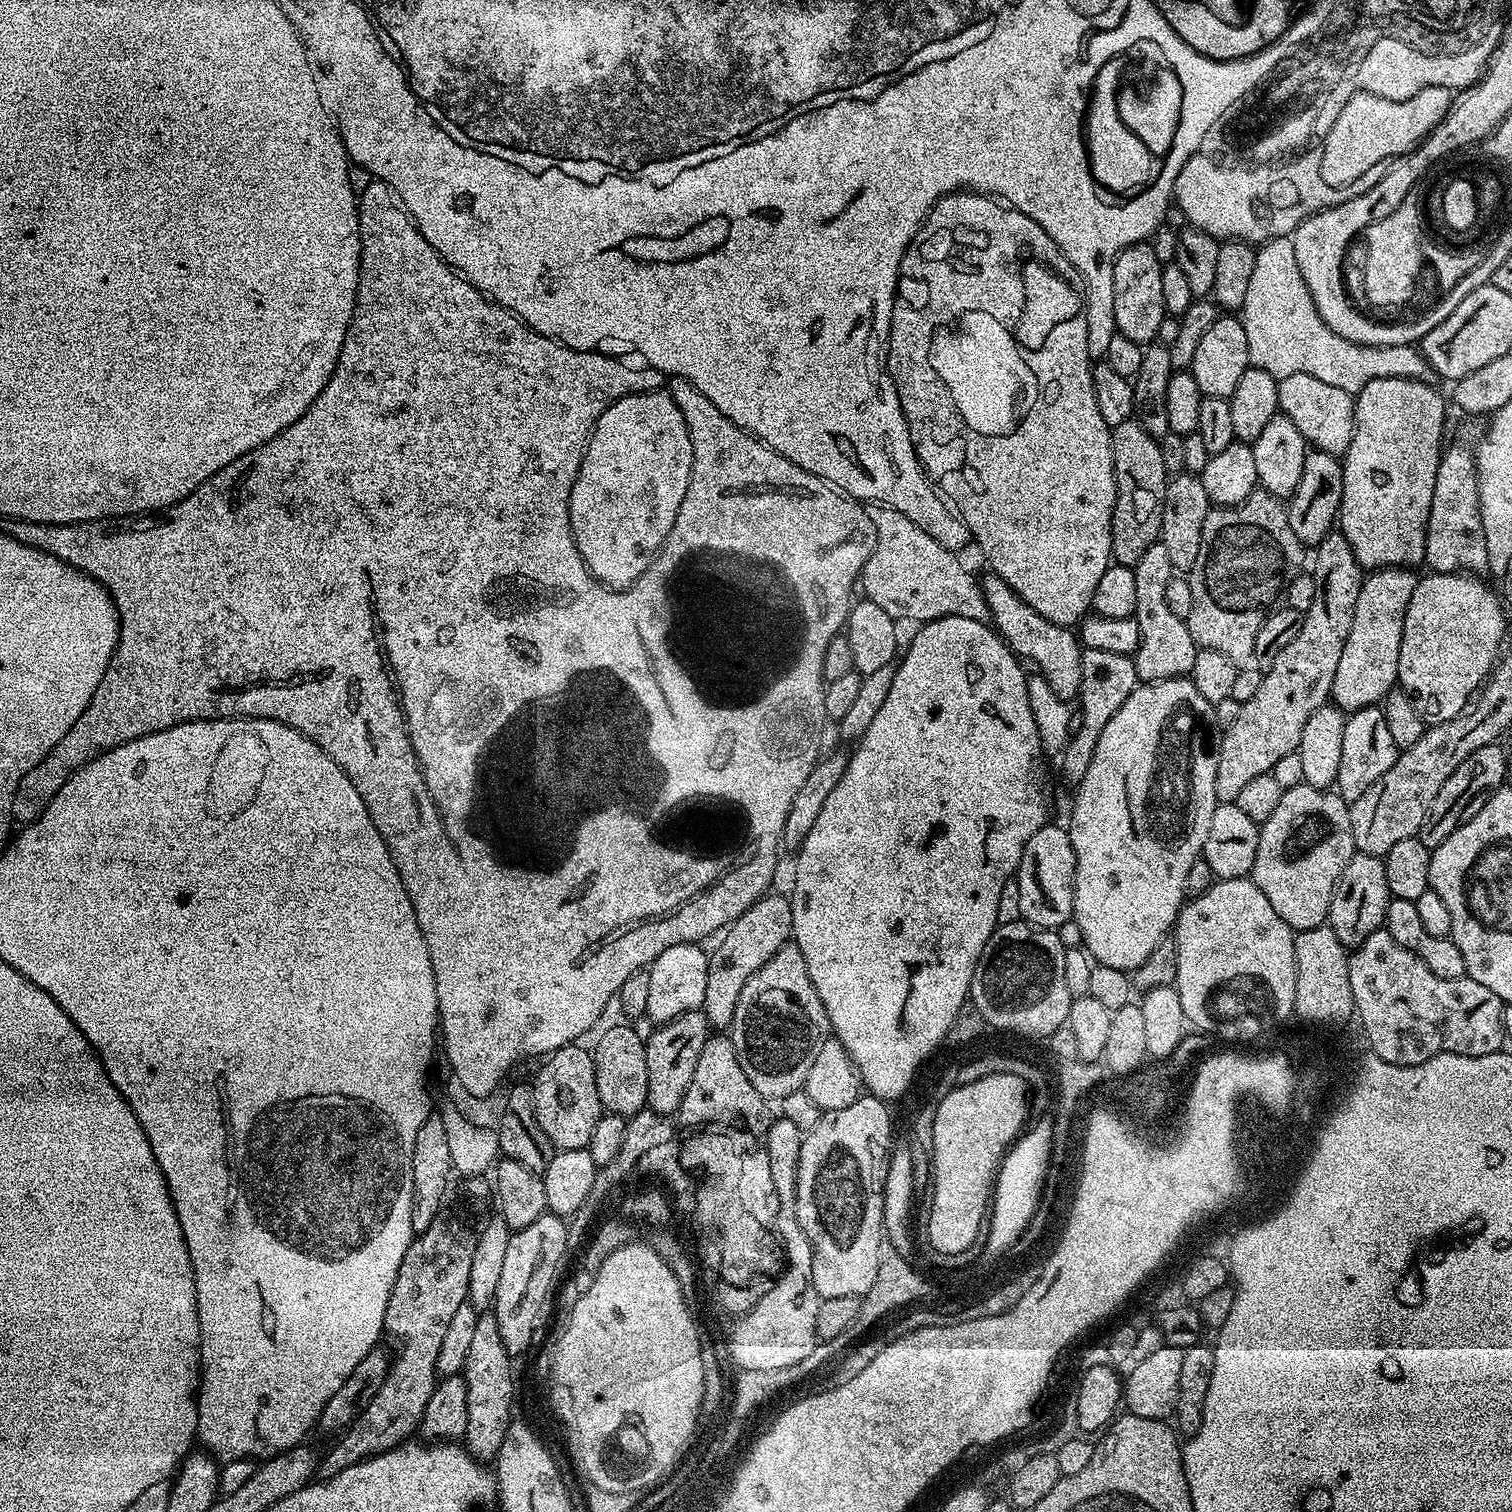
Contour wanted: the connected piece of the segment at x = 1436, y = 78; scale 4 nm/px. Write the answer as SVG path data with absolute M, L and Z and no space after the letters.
M1492 37L1484 40L1479 48L1475 48L1475 51L1468 52L1464 49L1464 56L1428 60L1425 57L1412 56L1411 50L1400 43L1384 40L1384 44L1376 44L1376 48L1372 48L1372 52L1380 52L1380 48L1392 48L1392 56L1368 56L1368 60L1364 60L1364 68L1360 68L1360 84L1364 84L1364 92L1392 100L1408 99L1412 95L1418 94L1424 87L1463 90L1477 83L1483 76L1497 43L1497 37Z

